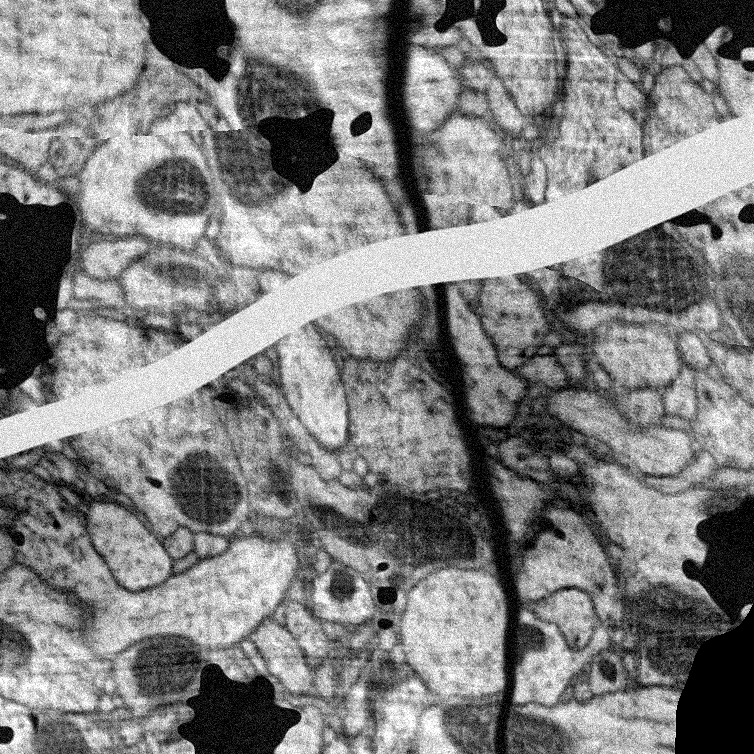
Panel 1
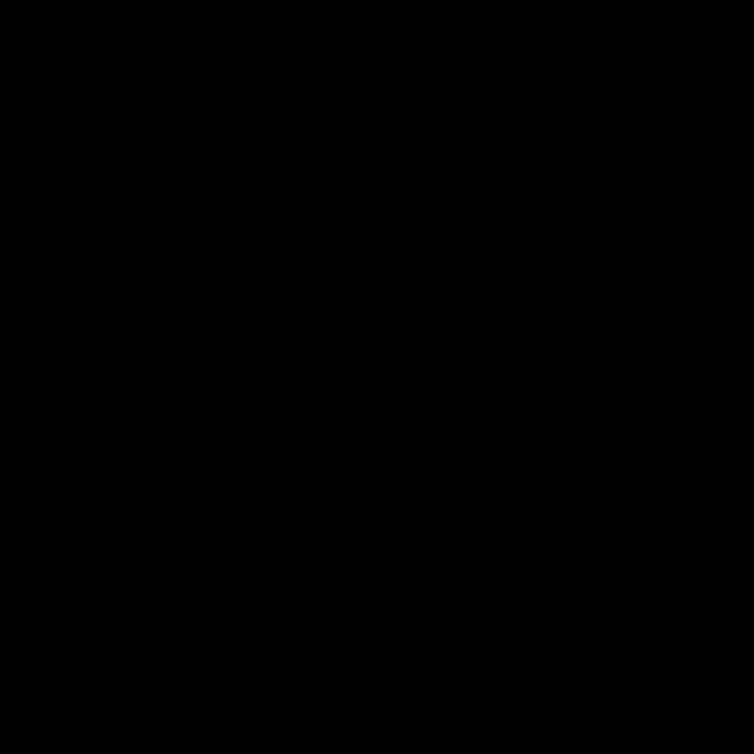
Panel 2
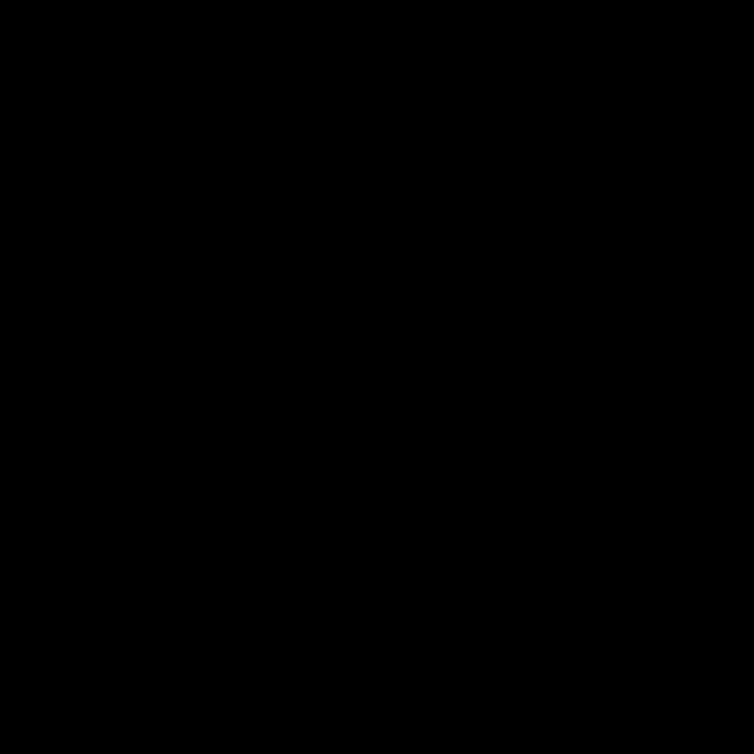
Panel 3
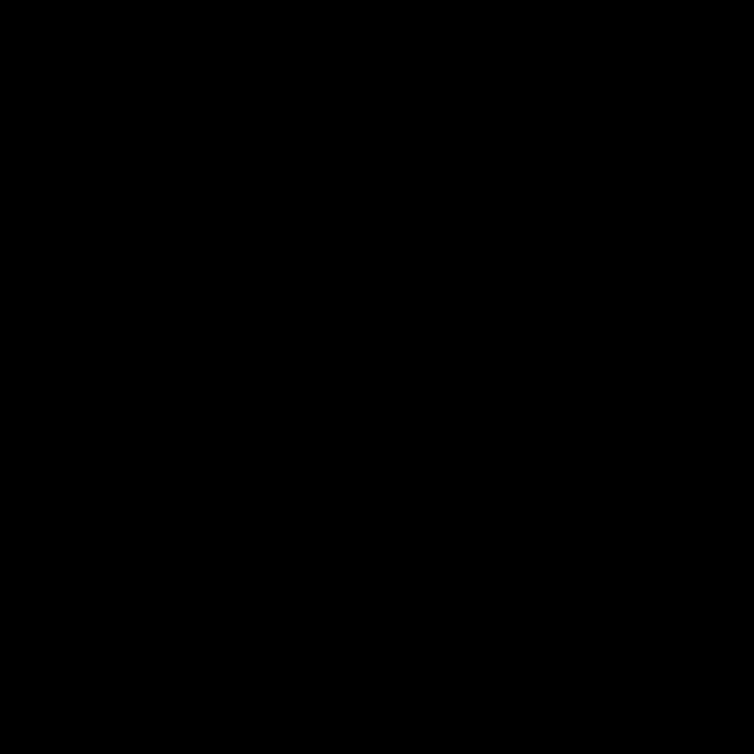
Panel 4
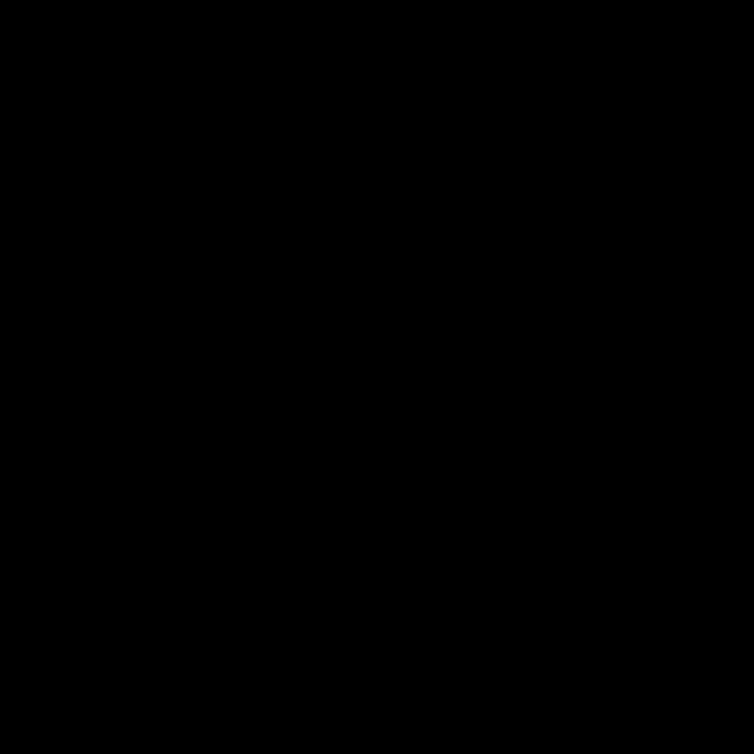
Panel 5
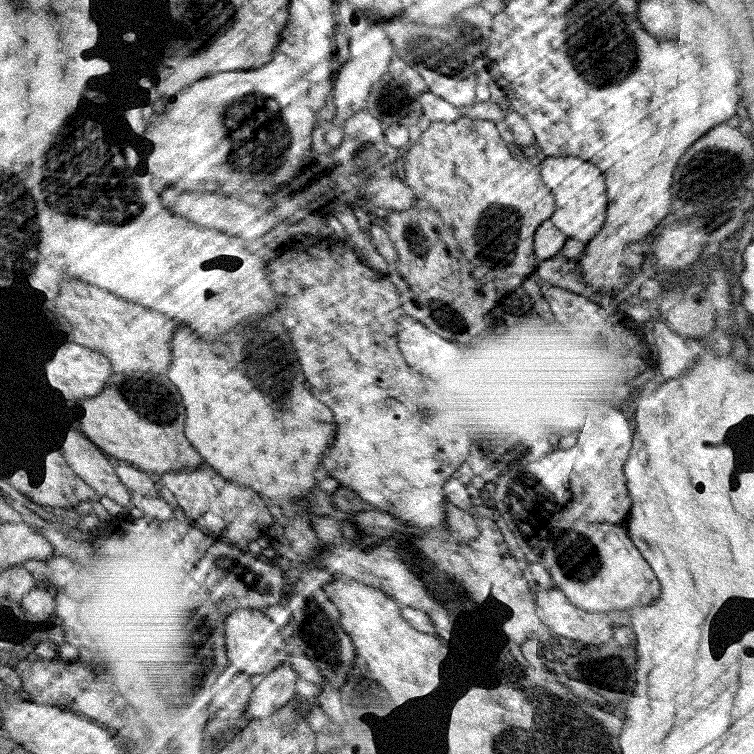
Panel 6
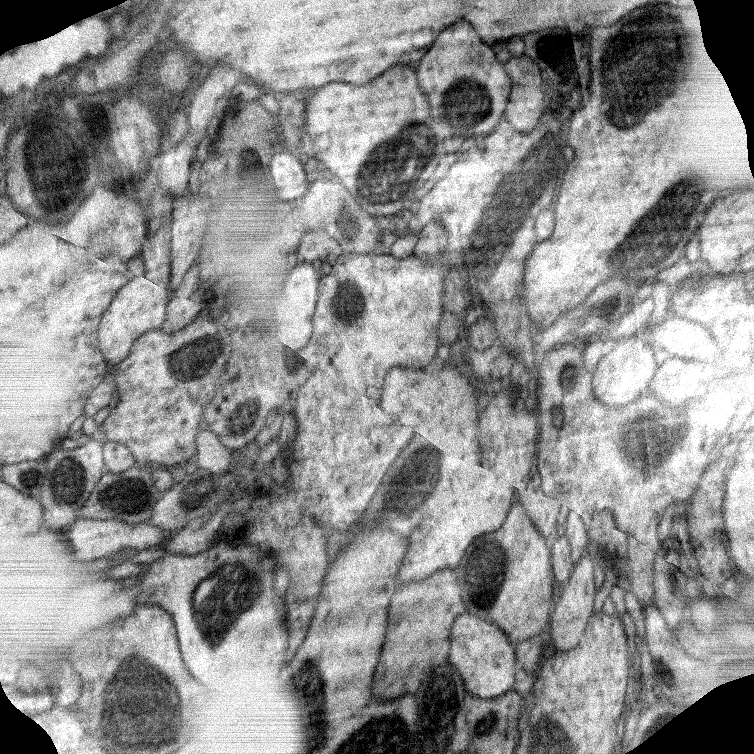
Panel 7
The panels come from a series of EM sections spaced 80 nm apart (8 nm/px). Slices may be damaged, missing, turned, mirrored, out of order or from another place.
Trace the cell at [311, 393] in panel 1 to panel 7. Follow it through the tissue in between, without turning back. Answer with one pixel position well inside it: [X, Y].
[293, 307]

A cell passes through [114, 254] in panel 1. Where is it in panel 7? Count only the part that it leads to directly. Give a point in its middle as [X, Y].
[90, 539]

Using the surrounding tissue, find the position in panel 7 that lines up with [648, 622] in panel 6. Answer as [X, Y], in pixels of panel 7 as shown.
[497, 25]

